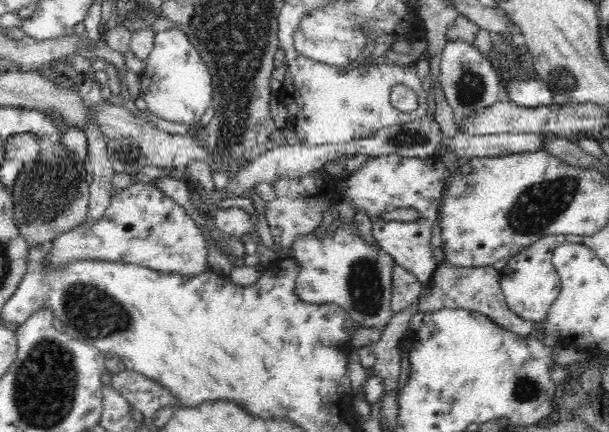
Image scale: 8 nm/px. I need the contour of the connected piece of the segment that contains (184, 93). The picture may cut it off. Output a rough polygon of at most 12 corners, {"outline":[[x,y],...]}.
{"outline":[[178,28],[156,31],[141,73],[147,108],[198,124],[212,78]]}

